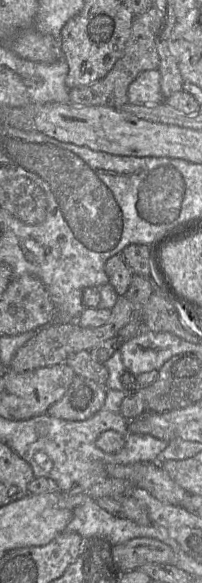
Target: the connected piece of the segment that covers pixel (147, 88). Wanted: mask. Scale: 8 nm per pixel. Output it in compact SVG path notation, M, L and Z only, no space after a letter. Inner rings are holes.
M158 69L141 72L129 85L128 103L136 105L164 102L161 92L161 74Z

